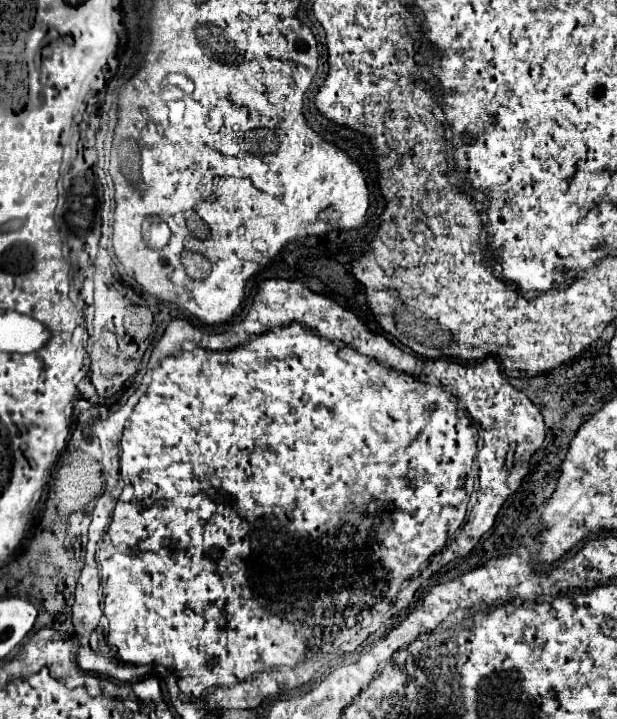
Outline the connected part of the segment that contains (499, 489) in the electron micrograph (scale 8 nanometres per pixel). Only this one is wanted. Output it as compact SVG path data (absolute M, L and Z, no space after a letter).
M492 356L474 364L460 364L456 360L430 360L424 364L424 372L426 376L436 376L436 380L440 380L446 390L458 394L464 402L466 412L480 424L480 492L472 512L498 514L508 494L512 494L528 474L530 456L544 442L544 420L540 410L530 402L526 394L506 382L498 362Z

